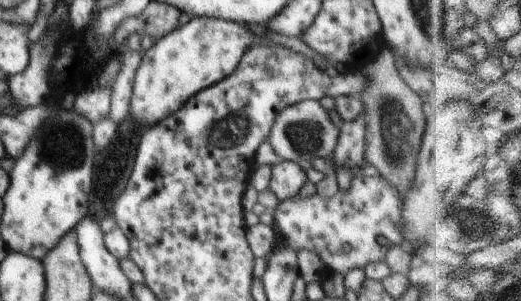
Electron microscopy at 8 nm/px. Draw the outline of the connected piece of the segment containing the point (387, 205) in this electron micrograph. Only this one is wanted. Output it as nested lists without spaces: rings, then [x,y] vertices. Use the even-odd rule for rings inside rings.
[[[354,173],[347,192],[338,190],[332,198],[315,193],[307,198],[278,201],[273,212],[273,227],[279,240],[293,250],[315,252],[325,269],[346,275],[353,268],[365,268],[371,262],[386,260],[387,250],[404,244],[401,200],[389,182],[381,176]]]

